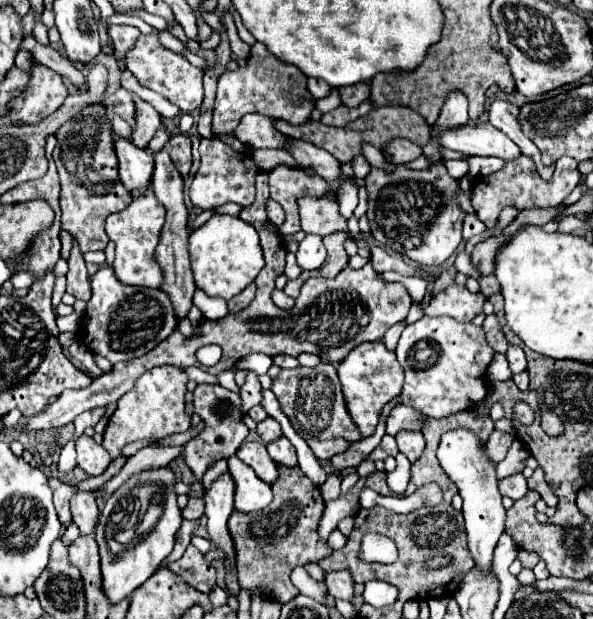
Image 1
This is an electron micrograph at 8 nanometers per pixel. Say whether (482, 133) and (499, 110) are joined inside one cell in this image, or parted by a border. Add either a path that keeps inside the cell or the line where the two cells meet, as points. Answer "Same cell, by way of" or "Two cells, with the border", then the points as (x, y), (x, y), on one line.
Two cells, with the border (488, 122), (490, 122), (490, 125), (493, 125), (496, 129), (502, 131), (504, 135), (507, 135), (520, 148), (520, 151), (523, 154)

